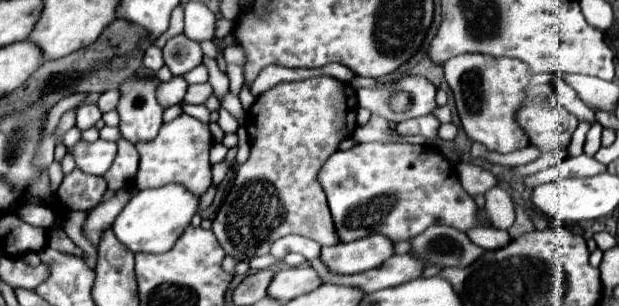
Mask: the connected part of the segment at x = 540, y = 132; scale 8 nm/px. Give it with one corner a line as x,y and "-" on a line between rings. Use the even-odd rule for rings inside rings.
540,97
520,109
518,123
528,133
530,143
542,153
548,153
567,148
578,120
562,107
552,109
548,97

